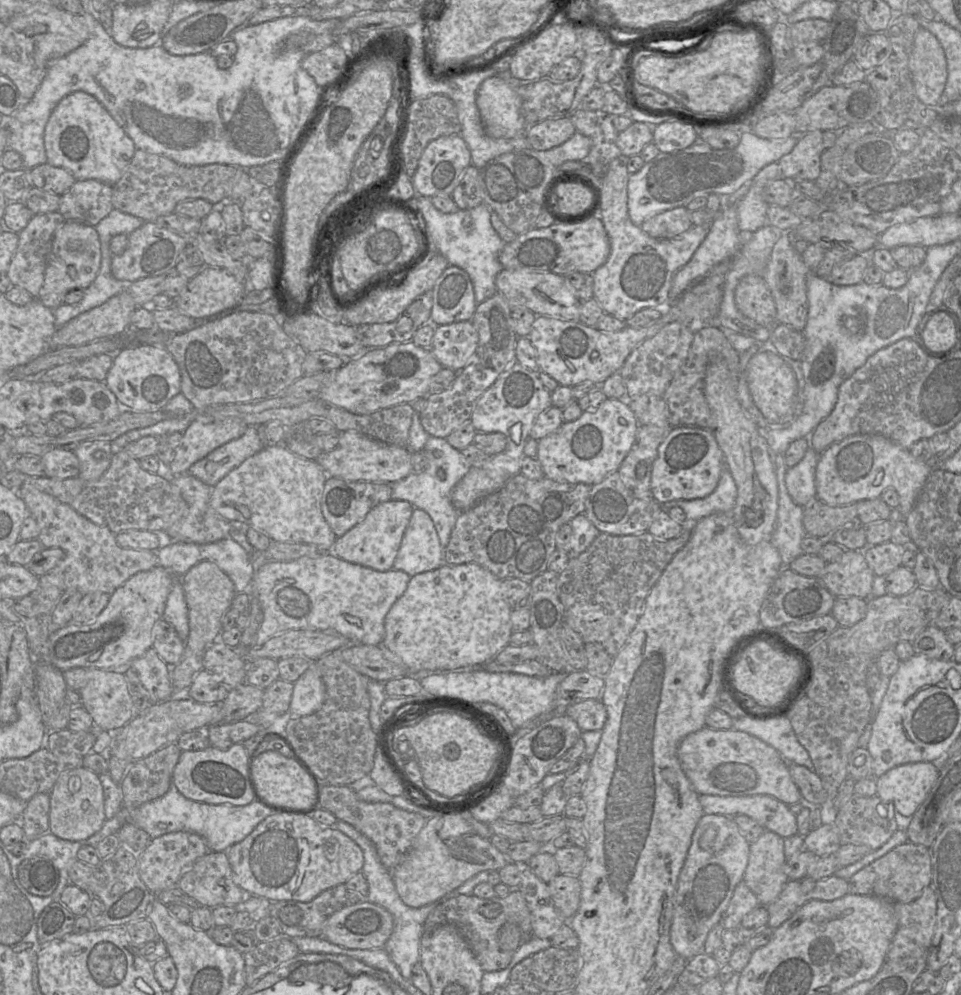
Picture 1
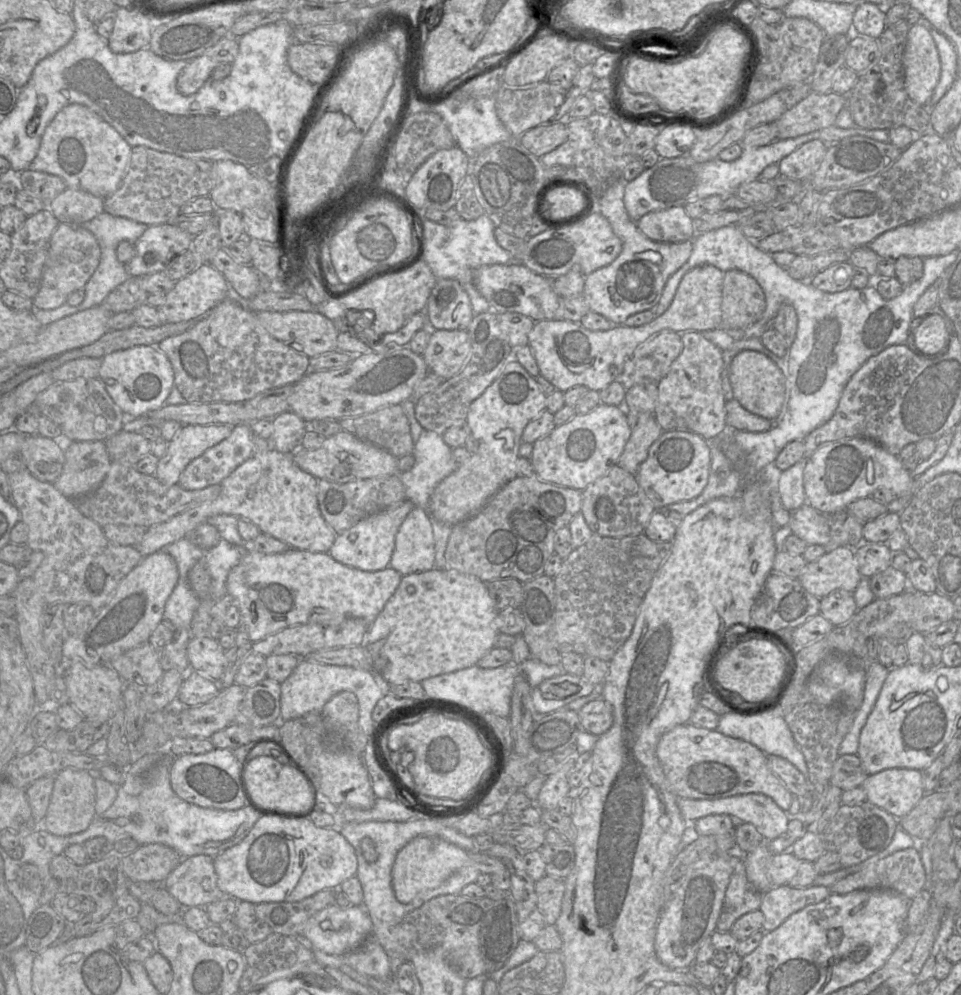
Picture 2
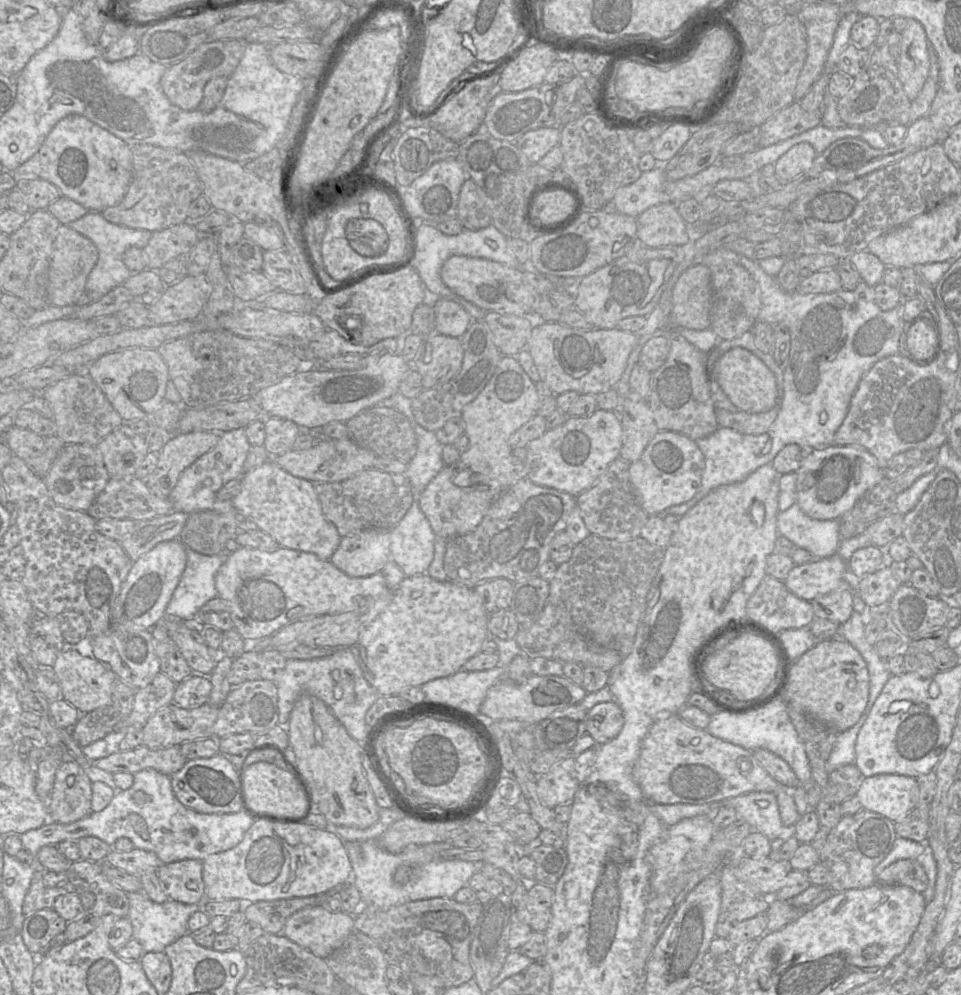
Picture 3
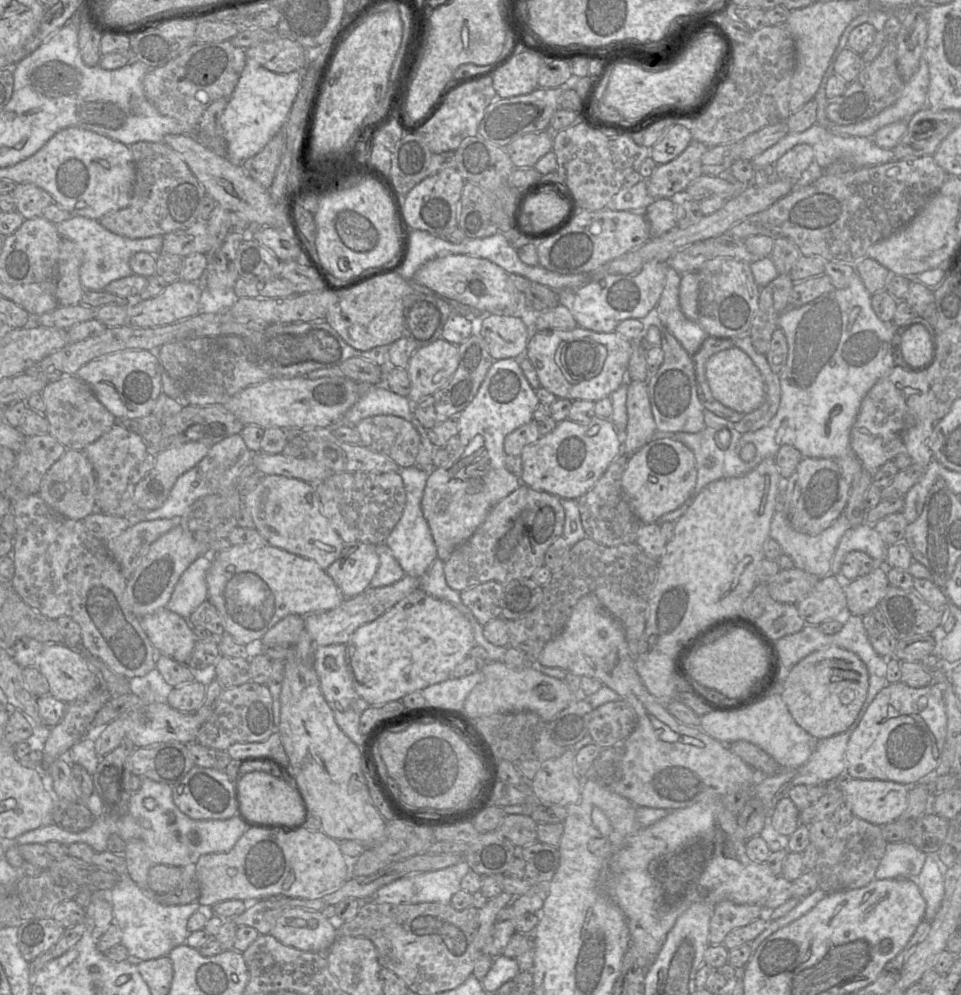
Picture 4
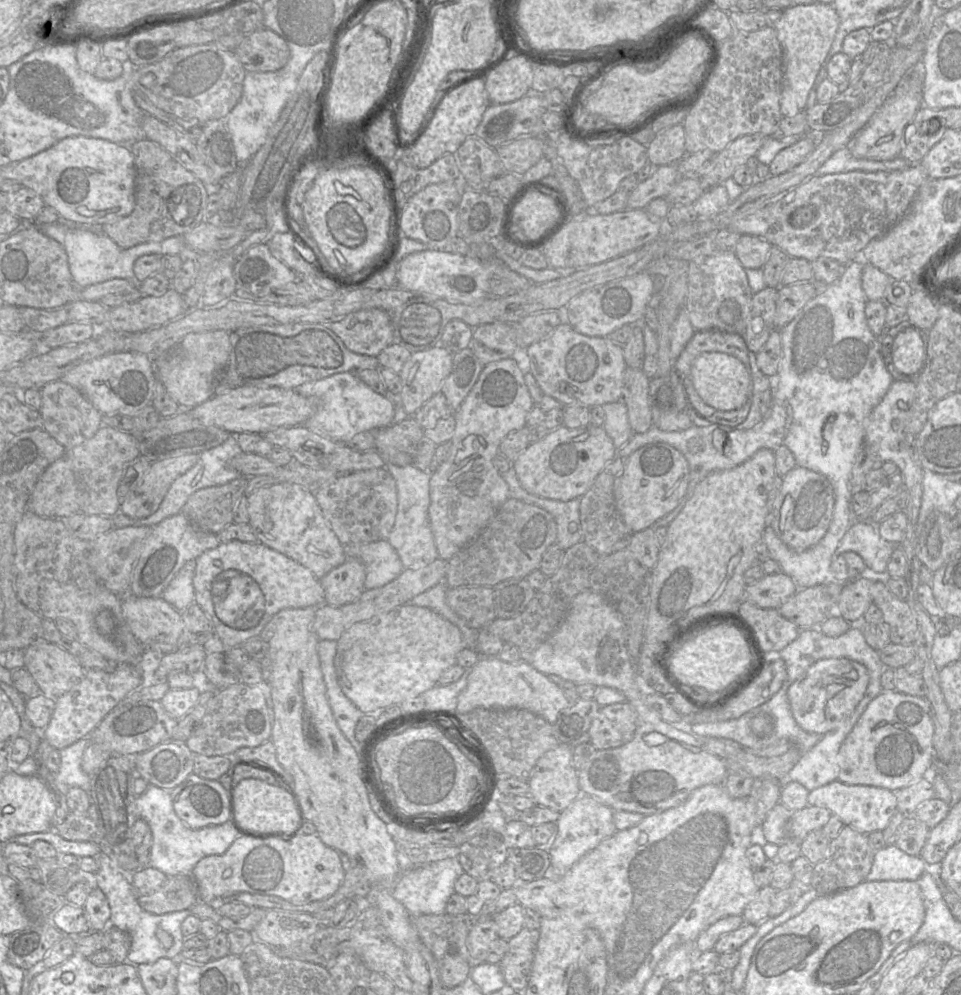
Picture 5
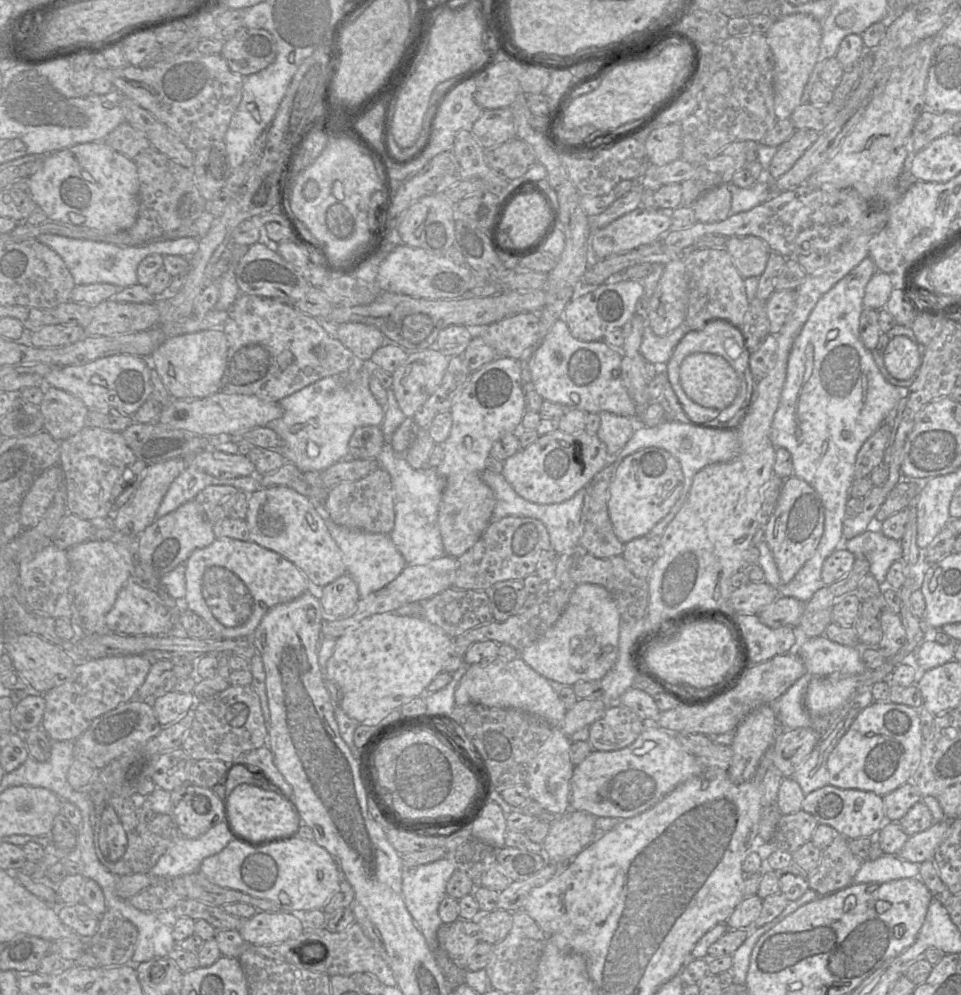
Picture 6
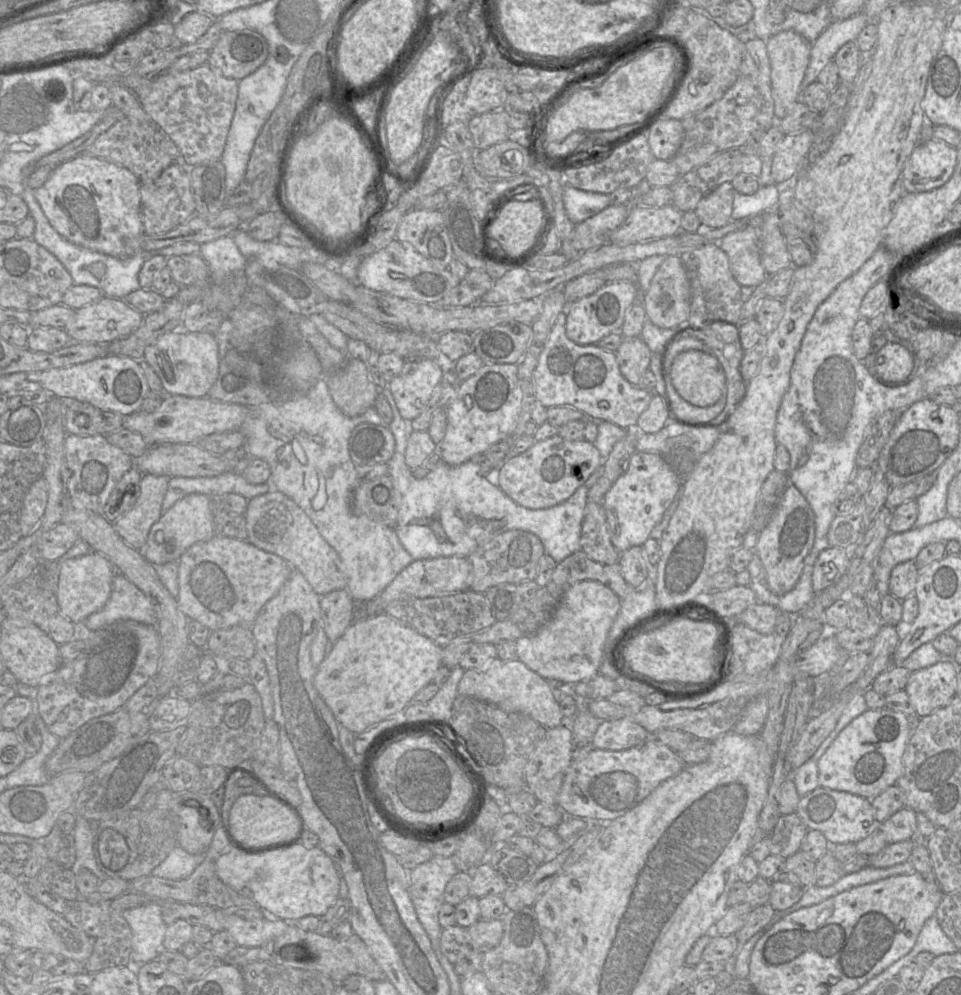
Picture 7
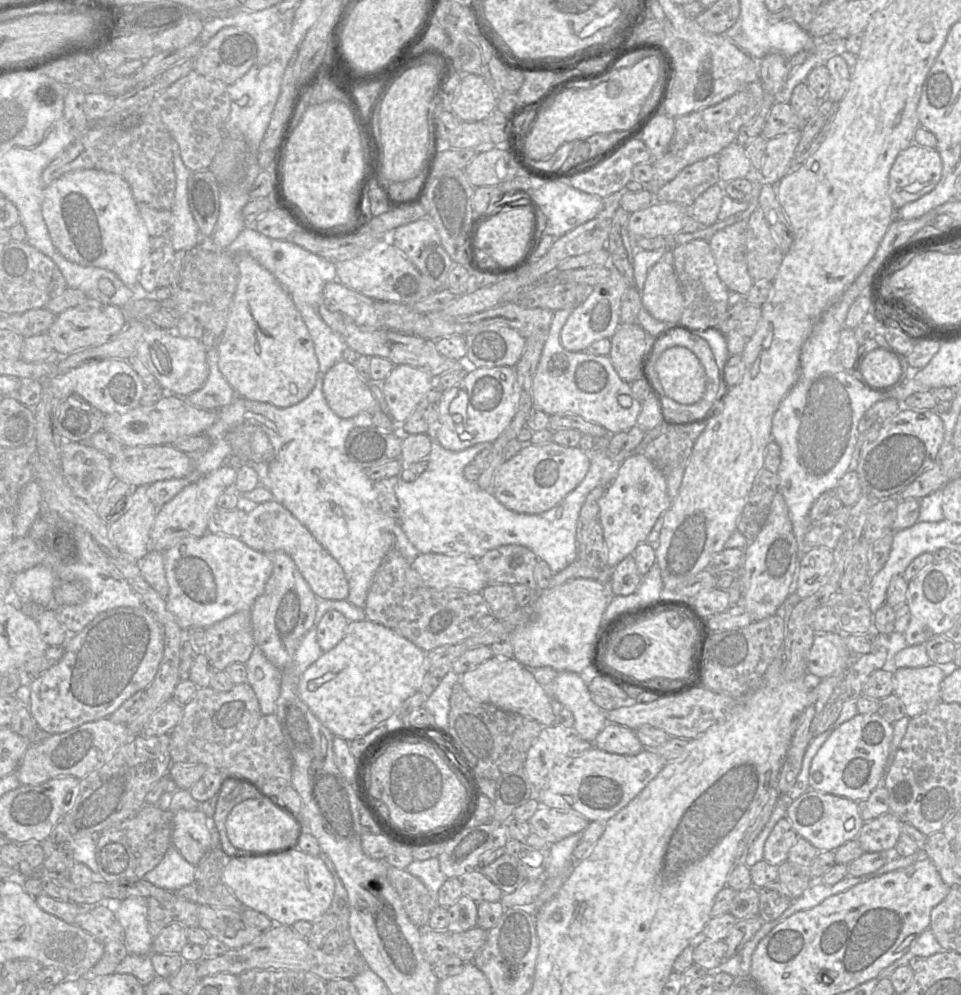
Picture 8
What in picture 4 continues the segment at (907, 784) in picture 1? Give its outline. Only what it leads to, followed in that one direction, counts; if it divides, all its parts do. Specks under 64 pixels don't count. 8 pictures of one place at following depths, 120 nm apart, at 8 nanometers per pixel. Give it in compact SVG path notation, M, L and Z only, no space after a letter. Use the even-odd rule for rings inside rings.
M842 777L840 789L844 804L854 817L871 824L896 821L907 806L909 786L886 780L864 780Z

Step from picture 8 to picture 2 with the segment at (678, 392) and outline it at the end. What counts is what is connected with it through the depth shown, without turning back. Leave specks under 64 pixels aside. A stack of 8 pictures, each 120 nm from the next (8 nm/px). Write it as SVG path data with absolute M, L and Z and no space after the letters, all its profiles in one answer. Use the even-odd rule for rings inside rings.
M741 351L730 364L729 381L733 397L747 411L770 421L779 417L785 401L785 377L769 357L758 351Z

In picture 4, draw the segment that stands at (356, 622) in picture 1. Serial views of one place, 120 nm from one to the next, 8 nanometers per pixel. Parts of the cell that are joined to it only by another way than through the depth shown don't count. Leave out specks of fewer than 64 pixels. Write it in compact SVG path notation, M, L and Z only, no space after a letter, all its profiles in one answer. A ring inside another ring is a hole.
M232 545L218 552L213 556L206 582L207 600L220 614L225 633L248 646L258 644L273 626L288 615L307 616L327 612L340 606L345 600L332 578L316 562L271 545Z

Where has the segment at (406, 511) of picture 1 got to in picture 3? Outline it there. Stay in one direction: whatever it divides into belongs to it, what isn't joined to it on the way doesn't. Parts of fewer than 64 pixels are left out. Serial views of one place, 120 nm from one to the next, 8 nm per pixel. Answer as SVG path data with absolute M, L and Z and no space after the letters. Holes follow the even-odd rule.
M369 529L343 537L329 560L350 577L379 573L390 560L390 535Z

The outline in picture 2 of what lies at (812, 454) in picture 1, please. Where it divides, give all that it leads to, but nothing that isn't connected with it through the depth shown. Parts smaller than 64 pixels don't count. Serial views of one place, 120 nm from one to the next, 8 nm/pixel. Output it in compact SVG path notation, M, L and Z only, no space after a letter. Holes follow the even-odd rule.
M803 458L790 468L778 474L778 491L783 506L795 511L806 503L803 485L803 473L807 459Z

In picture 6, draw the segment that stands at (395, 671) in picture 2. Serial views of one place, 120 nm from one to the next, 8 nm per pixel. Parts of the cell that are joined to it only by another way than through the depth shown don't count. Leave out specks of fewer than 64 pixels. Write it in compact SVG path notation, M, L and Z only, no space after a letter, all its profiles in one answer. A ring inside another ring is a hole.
M385 612L373 614L372 616L361 620L358 624L347 629L342 636L336 639L334 651L325 667L325 685L330 693L332 701L334 702L334 714L335 707L340 707L349 717L355 719L360 724L379 724L381 720L393 710L400 709L400 707L409 700L418 696L423 696L426 693L428 685L440 672L442 672L444 663L450 656L452 656L452 642L453 638L448 636L439 626L432 624L423 616L402 616L392 612Z

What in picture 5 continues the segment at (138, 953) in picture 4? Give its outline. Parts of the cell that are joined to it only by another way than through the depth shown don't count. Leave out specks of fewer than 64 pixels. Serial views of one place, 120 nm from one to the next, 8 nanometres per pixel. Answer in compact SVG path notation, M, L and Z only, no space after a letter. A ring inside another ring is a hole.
M102 851L93 856L98 864L98 870L95 873L95 885L106 896L110 910L110 923L120 930L126 931L131 937L131 947L125 962L134 964L152 964L160 958L176 960L183 948L184 936L181 931L181 924L186 917L191 914L189 909L180 910L165 914L152 914L141 908L137 901L137 893L134 890L130 876L127 872L120 869L115 862ZM157 929L165 930L173 938L173 944L169 948L164 948L156 937Z

